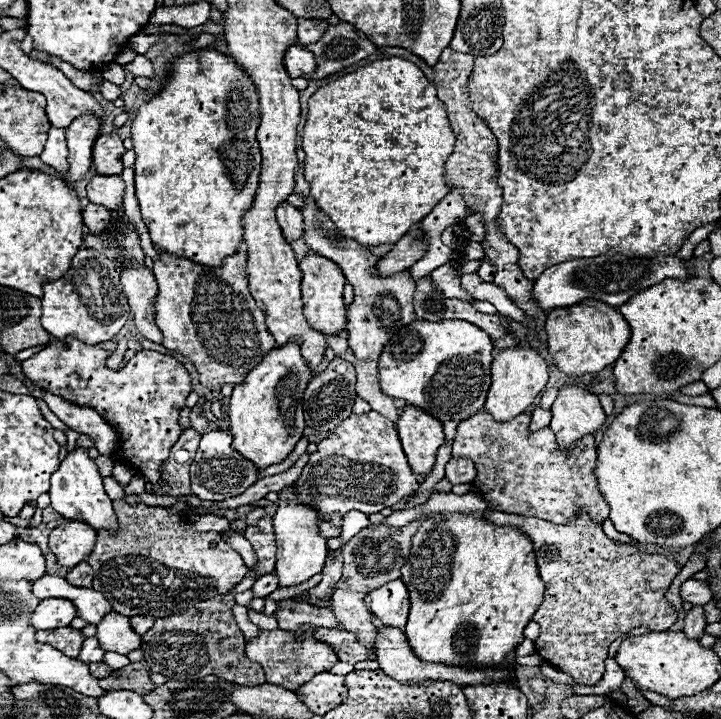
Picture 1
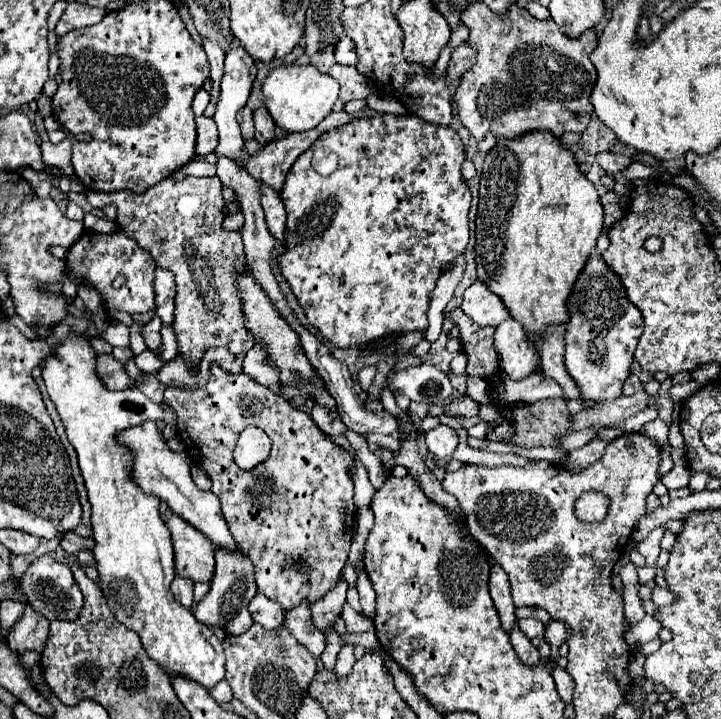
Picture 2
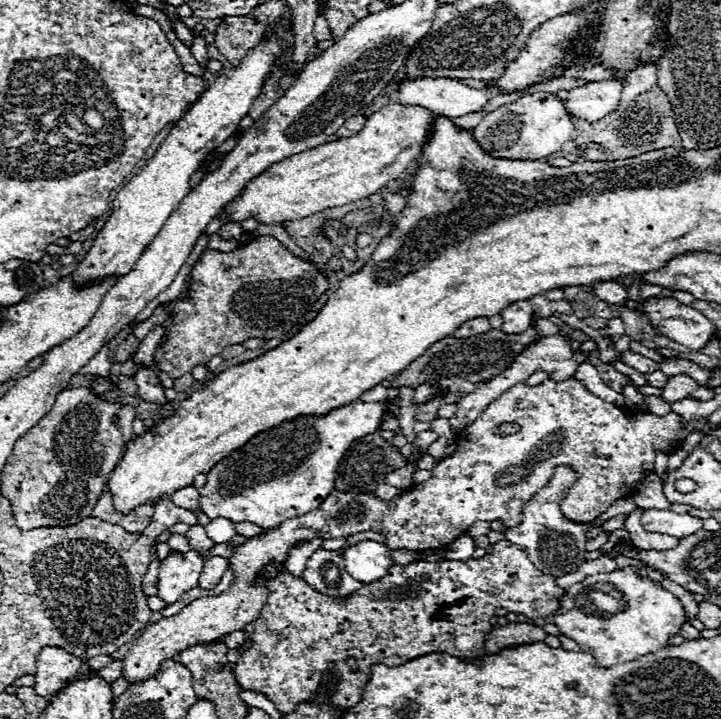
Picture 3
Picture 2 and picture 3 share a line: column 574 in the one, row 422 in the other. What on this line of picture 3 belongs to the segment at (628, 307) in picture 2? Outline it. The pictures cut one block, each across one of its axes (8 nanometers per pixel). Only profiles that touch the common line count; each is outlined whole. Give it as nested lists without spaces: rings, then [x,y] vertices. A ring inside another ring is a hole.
[[[356,400],[354,404],[344,404],[342,408],[334,408],[326,416],[298,416],[294,420],[286,420],[266,432],[258,432],[258,436],[250,438],[242,448],[232,452],[230,456],[222,458],[214,468],[206,474],[208,480],[200,492],[200,510],[208,518],[228,518],[232,522],[254,522],[260,528],[276,528],[284,520],[298,518],[306,512],[318,508],[324,498],[334,490],[334,472],[338,468],[338,460],[344,456],[346,448],[354,440],[362,436],[374,434],[380,430],[382,418],[386,414],[400,414],[400,402],[382,400],[382,402],[362,402]]]

